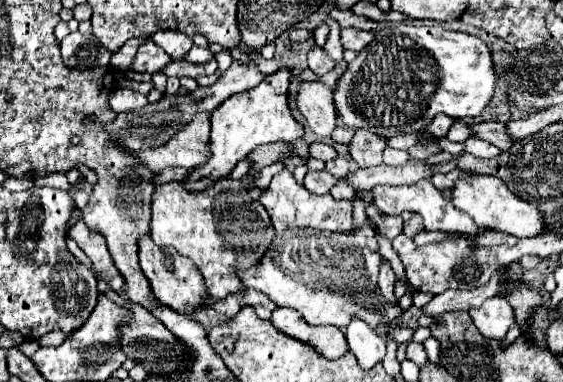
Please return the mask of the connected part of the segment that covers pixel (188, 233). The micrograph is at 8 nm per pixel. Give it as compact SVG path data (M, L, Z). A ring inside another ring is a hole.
M275 162L261 168L257 174L245 174L239 180L225 176L199 194L185 192L181 182L169 182L157 186L157 190L153 192L153 218L151 218L153 242L161 248L175 248L181 256L193 260L193 264L203 274L209 296L213 296L215 300L221 300L233 292L243 292L245 286L241 284L237 270L245 270L251 268L253 264L259 264L261 256L269 250L275 238L275 228L269 222L265 208L247 194L247 186L253 184L265 186L265 176L269 184L271 176L277 174L281 168L283 164ZM257 228L261 228L263 232L261 238L257 236L259 234ZM249 236L253 236L253 240L249 240ZM233 244L245 250L233 250Z

